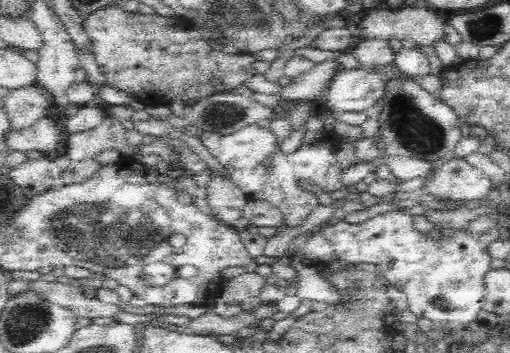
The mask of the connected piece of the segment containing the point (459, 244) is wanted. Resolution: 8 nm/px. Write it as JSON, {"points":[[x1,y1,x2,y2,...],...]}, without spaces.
{"points":[[402,211,380,214,357,225,339,222,330,225,323,231,326,240,332,245,336,258,343,264,372,263,381,272,381,277,387,279,389,284,398,288,408,298,407,310,419,319,428,319,434,322,451,325,465,324,477,319,483,313,487,286,486,275,491,271,488,251,484,250,480,239,475,235,466,235,466,229,454,230,448,241,441,238,439,241,427,239,420,235,412,226,411,216]]}

